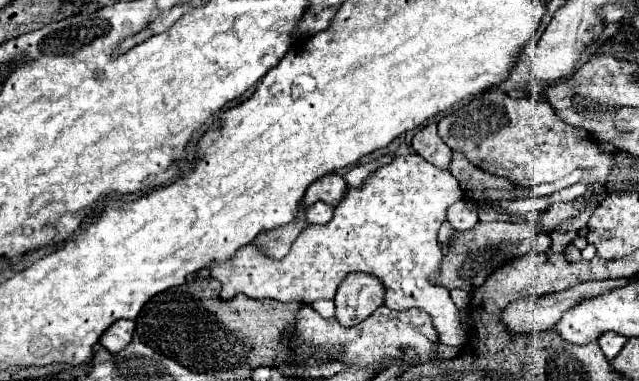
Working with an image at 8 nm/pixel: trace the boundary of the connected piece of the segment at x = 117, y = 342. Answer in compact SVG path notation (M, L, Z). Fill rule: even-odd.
M119 319L115 321L99 339L99 343L109 351L109 353L119 353L127 343L133 339L135 323L129 319Z

